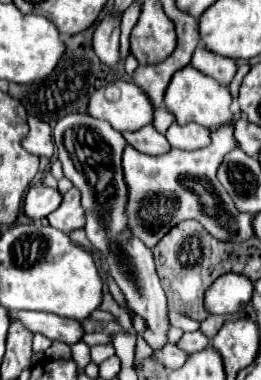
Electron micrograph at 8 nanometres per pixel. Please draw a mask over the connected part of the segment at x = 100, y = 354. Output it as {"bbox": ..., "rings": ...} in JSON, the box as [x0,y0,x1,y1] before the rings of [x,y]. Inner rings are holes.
{"bbox":[91,342,115,364],"rings":[[[107,342],[107,344],[97,344],[97,346],[91,348],[91,360],[93,360],[95,364],[101,364],[105,358],[109,358],[109,356],[113,356],[113,354],[115,354],[115,350],[111,348],[111,342]]]}

